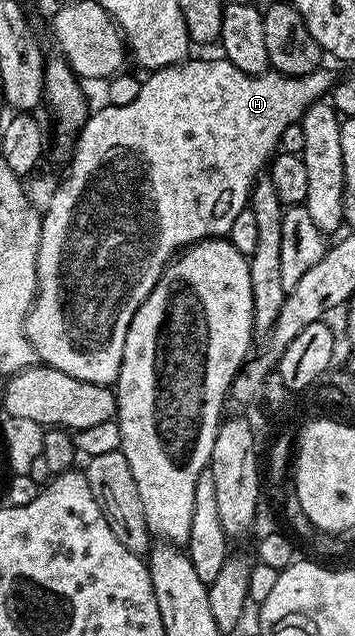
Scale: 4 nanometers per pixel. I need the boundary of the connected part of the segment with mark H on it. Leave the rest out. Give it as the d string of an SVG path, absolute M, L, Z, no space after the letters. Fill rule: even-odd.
M217 56L218 58L197 58L191 57L185 62L179 62L177 66L165 66L163 70L155 70L147 73L142 78L142 87L140 88L140 96L136 96L136 100L132 100L132 104L124 104L123 106L103 105L103 110L98 110L87 117L86 122L82 125L82 129L76 136L78 143L74 146L74 155L70 158L70 175L63 180L58 186L58 191L50 198L50 207L44 210L42 214L42 231L40 232L40 248L38 249L38 294L34 298L34 304L30 308L30 314L26 318L26 335L32 344L34 353L39 363L56 368L60 372L68 372L68 376L76 376L76 380L84 380L88 384L100 384L101 386L113 387L118 381L118 373L120 372L120 364L124 356L124 340L128 336L128 328L132 324L132 316L136 316L136 312L140 308L140 304L144 304L144 300L148 300L148 292L152 292L152 288L156 288L156 284L160 280L160 276L166 270L171 260L179 252L188 246L193 246L195 242L205 242L208 238L226 238L232 228L232 220L236 220L236 216L240 216L240 212L247 209L250 193L254 191L254 184L258 181L260 175L269 167L276 151L279 149L282 137L284 136L284 128L299 125L304 116L304 112L312 104L323 101L333 91L336 81L336 74L327 68L319 68L311 74L305 74L299 78L288 78L284 74L277 72L267 72L264 74L249 74L248 72L240 72L240 68L236 68L236 64L232 64L225 56Z

